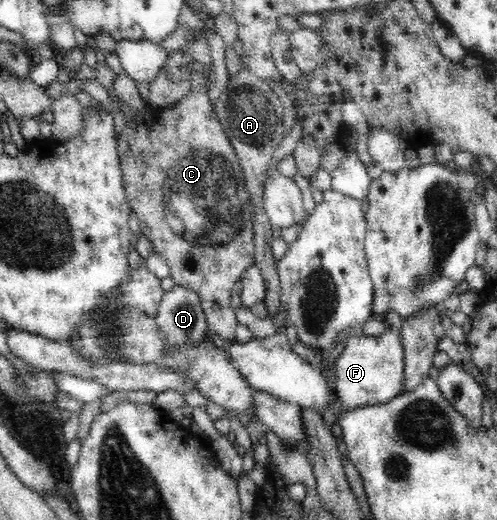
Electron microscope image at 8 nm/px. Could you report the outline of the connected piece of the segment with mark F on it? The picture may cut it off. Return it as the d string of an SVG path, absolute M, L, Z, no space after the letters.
M383 309L385 331L375 336L350 337L345 351L334 362L335 389L346 407L361 407L389 403L407 392L405 387L405 352L401 343L404 317L398 311Z

